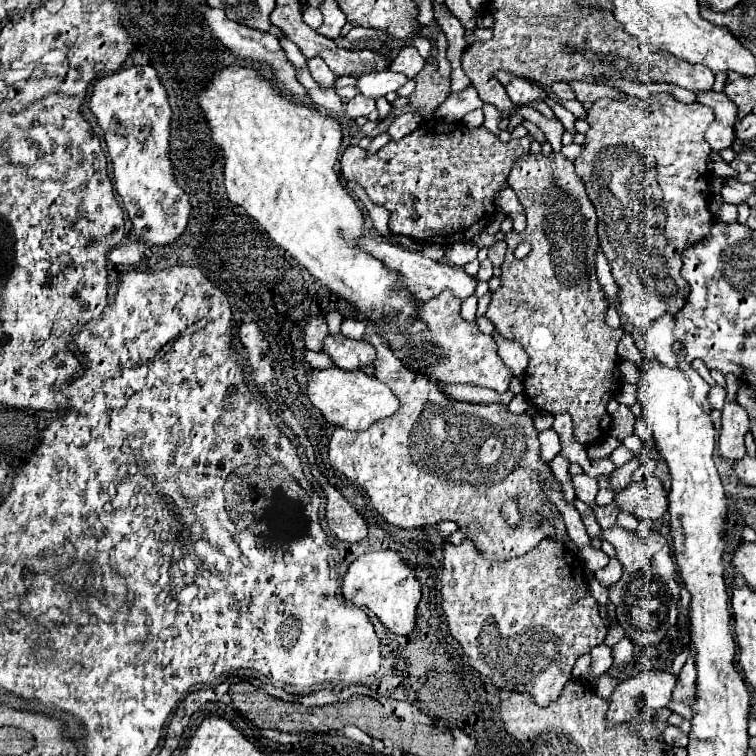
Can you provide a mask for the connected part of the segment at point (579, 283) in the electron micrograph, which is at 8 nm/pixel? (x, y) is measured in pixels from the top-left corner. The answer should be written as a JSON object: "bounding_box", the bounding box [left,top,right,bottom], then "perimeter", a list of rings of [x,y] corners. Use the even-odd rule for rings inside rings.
{"bounding_box":[487,153,625,445],"perimeter":[[[551,153],[549,157],[543,157],[543,155],[523,155],[523,159],[519,159],[519,163],[515,163],[515,167],[511,169],[511,175],[509,175],[509,183],[511,183],[511,189],[517,193],[519,201],[523,203],[525,207],[525,215],[527,215],[527,229],[523,233],[507,233],[507,253],[505,253],[505,261],[501,265],[501,287],[497,291],[491,293],[491,303],[489,303],[489,309],[487,309],[487,319],[491,319],[497,327],[497,331],[501,333],[503,339],[507,341],[515,341],[519,343],[527,355],[529,355],[529,367],[527,367],[527,373],[525,373],[525,379],[523,379],[523,385],[525,385],[525,395],[529,399],[531,405],[535,405],[537,409],[541,411],[547,411],[551,415],[557,415],[557,413],[571,413],[573,417],[573,427],[575,427],[575,435],[579,439],[579,443],[583,445],[591,445],[593,441],[597,441],[599,437],[605,437],[607,431],[609,431],[609,425],[611,425],[611,415],[607,413],[607,403],[615,397],[615,393],[619,391],[617,389],[617,383],[619,383],[619,377],[621,377],[621,357],[617,355],[617,345],[621,341],[621,337],[625,335],[625,329],[619,327],[619,329],[611,329],[607,323],[605,323],[605,309],[607,309],[607,299],[605,299],[605,293],[595,277],[595,265],[593,265],[593,251],[597,251],[599,247],[599,239],[597,239],[597,233],[595,233],[595,227],[597,227],[597,213],[595,213],[595,207],[593,203],[589,201],[587,193],[585,193],[585,185],[583,181],[577,177],[575,173],[575,167],[569,159],[565,159],[561,153]],[[519,243],[529,243],[531,245],[531,253],[525,257],[525,259],[517,259],[513,253],[515,253],[515,245]]]}

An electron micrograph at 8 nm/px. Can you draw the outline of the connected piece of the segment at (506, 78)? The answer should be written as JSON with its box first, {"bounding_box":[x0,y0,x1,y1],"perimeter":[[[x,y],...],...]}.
{"bounding_box":[499,75,547,105],"perimeter":[[[499,75],[499,81],[505,83],[511,101],[517,105],[519,103],[529,105],[535,101],[547,101],[547,93],[543,91],[543,87],[529,83],[527,79],[511,79],[511,75]]]}

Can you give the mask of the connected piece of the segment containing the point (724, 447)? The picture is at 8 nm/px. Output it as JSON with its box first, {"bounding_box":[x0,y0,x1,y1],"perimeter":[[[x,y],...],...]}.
{"bounding_box":[719,403,749,461],"perimeter":[[[725,403],[723,427],[719,435],[719,455],[727,461],[739,461],[745,457],[745,433],[749,431],[747,411],[737,403]]]}

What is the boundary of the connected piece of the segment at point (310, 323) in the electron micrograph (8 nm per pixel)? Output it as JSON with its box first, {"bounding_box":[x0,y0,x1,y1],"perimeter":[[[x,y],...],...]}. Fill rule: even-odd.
{"bounding_box":[305,317,329,351],"perimeter":[[[307,317],[307,325],[305,325],[305,347],[309,347],[311,351],[323,351],[323,341],[329,335],[327,329],[327,321],[323,317]]]}

